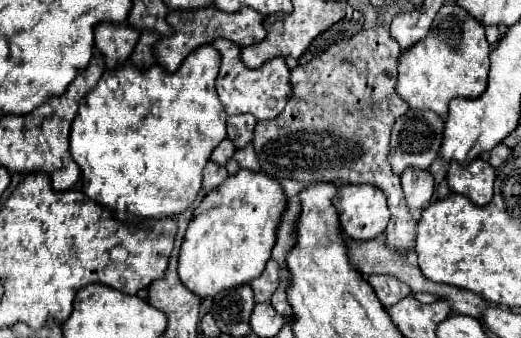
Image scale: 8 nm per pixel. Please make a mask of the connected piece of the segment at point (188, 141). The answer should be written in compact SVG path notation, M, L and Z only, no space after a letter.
M202 45L182 61L176 73L166 73L158 65L140 71L132 63L106 69L98 85L80 101L70 131L70 155L82 171L84 195L110 209L116 221L128 225L184 213L202 187L202 169L210 153L226 139L226 111L214 91L218 67L218 51L212 45Z

